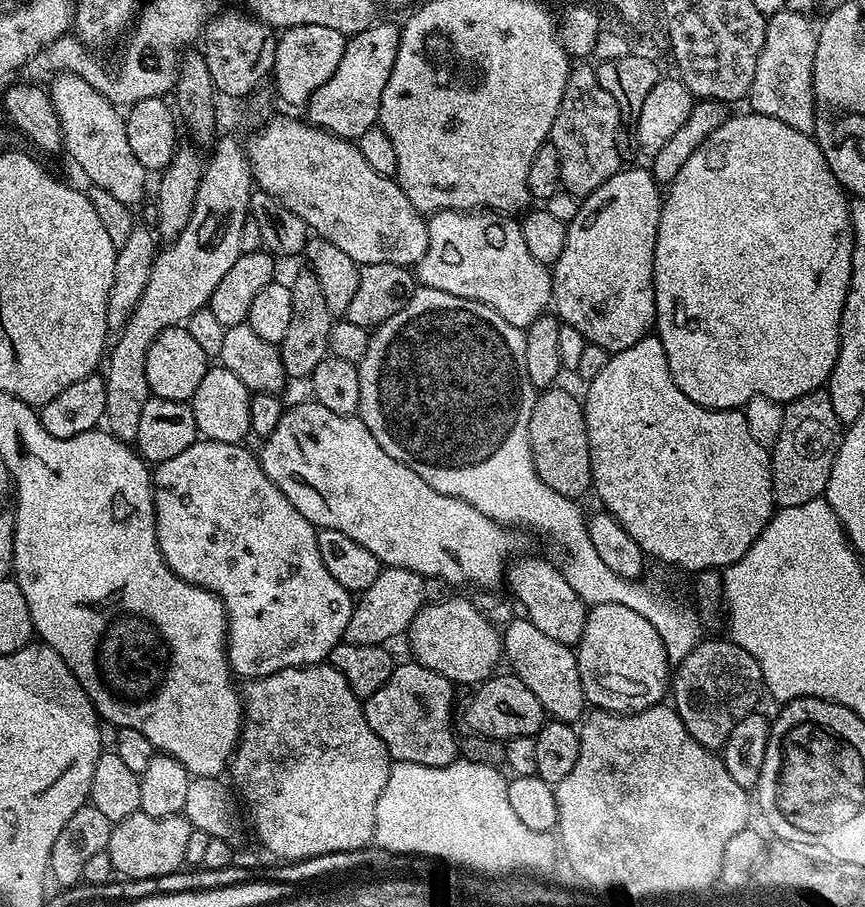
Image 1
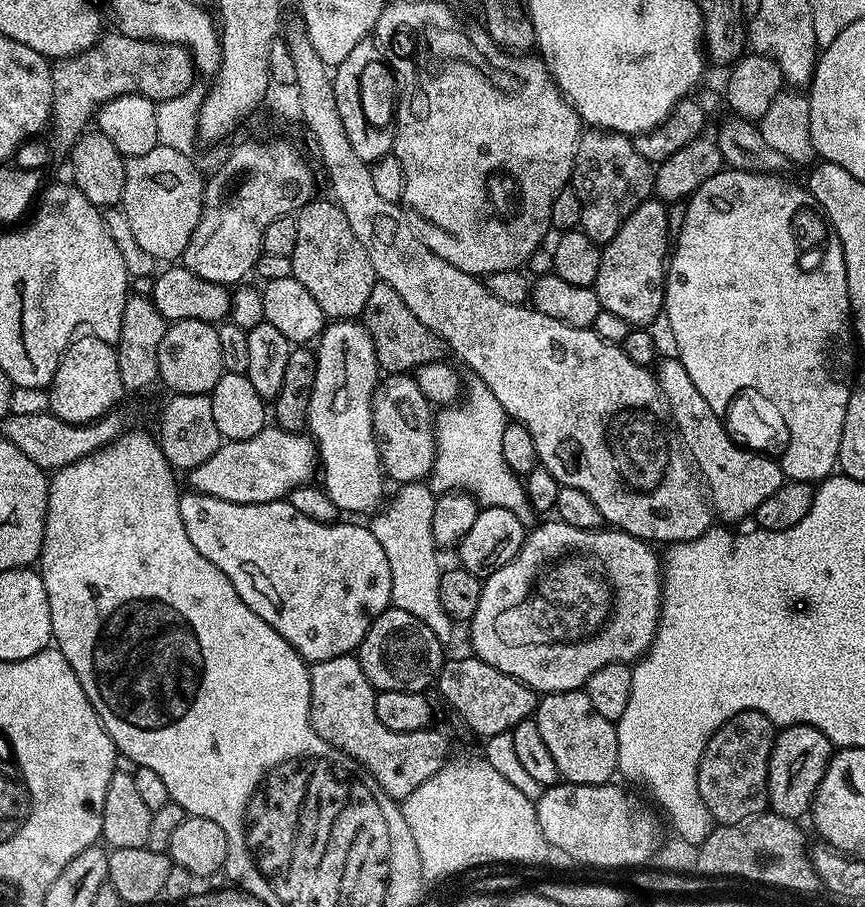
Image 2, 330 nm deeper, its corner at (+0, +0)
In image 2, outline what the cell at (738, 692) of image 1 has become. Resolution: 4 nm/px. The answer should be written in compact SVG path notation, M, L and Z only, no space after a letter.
M737 712L704 747L698 766L698 794L717 825L745 823L769 807L768 763L777 731L777 725L760 712Z

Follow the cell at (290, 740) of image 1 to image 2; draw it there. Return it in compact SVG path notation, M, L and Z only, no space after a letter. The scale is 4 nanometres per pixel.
M355 655L339 656L312 664L308 669L308 674L310 722L314 726L314 730L319 736L326 738L326 742L330 742L338 750L350 754L350 758L358 761L376 779L378 786L384 791L384 795L391 796L397 802L402 802L407 796L414 794L414 790L418 790L418 786L422 786L422 782L429 780L449 759L447 738L440 732L432 732L431 727L413 732L399 732L390 730L386 726L382 726L382 722L378 722L377 691L366 678L360 661Z

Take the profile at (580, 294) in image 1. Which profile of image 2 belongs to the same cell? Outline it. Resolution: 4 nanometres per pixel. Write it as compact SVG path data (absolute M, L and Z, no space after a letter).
M649 198L643 200L622 222L618 234L603 245L600 250L600 261L598 262L598 278L594 285L601 309L610 314L618 314L630 326L648 326L651 320L661 315L664 306L664 277L666 275L666 265L670 259L670 232L668 236L668 212L665 201L659 198Z

